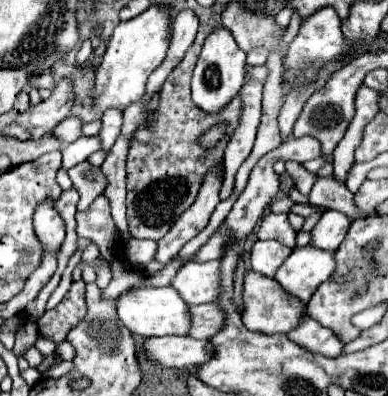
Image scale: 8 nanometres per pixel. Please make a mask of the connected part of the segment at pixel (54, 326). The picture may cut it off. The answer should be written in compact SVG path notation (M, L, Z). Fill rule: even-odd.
M73 282L71 290L65 294L65 298L53 308L47 310L39 320L39 334L53 340L55 344L61 344L71 328L75 328L83 316L87 314L85 304L85 282Z

